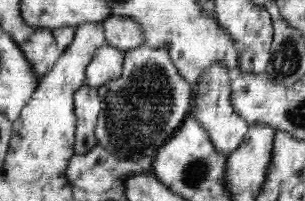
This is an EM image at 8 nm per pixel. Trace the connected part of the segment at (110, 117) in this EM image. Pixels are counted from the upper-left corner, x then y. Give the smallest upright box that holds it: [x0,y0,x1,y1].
[95,45,192,162]

